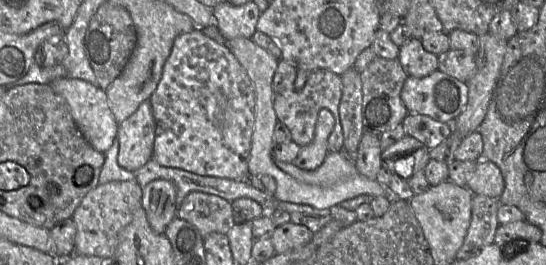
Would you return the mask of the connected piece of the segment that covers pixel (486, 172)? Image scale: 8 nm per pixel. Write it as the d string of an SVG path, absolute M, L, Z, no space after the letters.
M487 160L477 161L466 188L474 195L499 198L504 190L504 180L500 169Z

